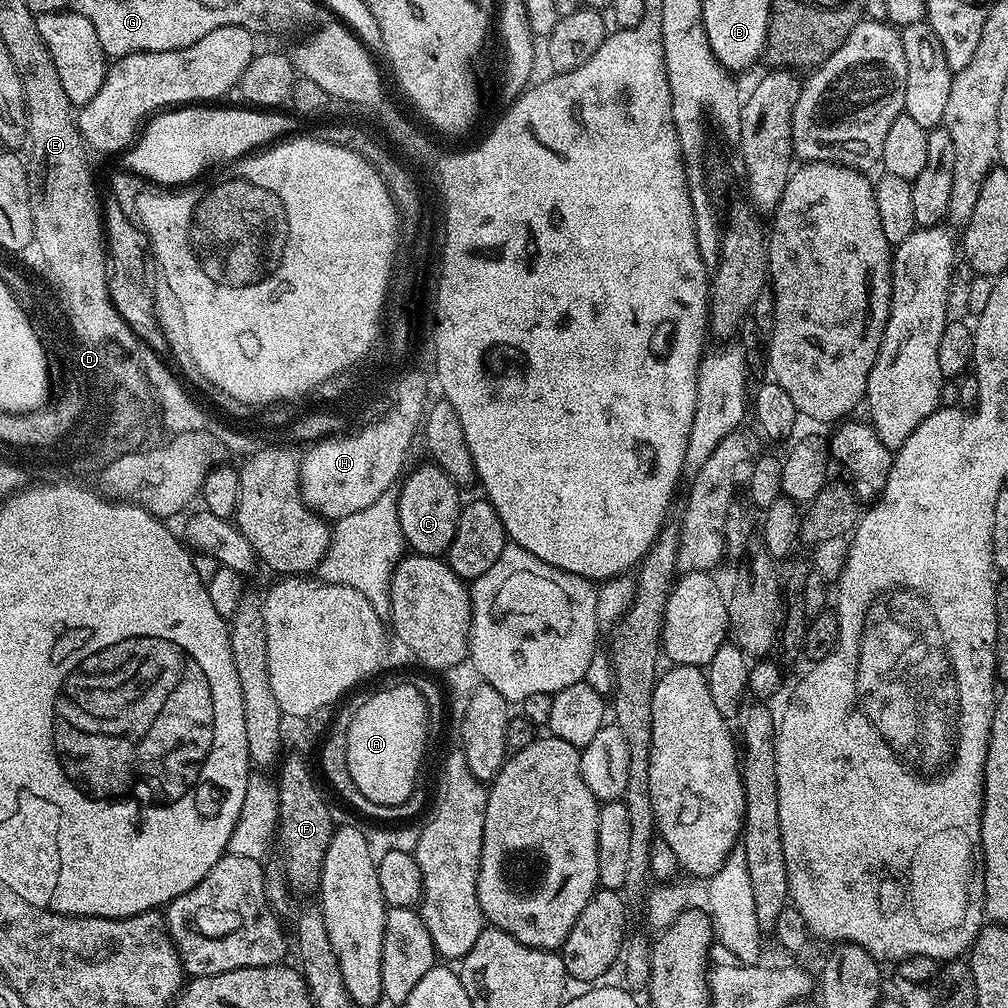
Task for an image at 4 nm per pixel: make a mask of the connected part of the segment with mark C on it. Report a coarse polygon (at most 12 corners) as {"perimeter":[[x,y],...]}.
{"perimeter":[[435,462],[403,477],[396,496],[405,545],[447,553],[458,485]]}

